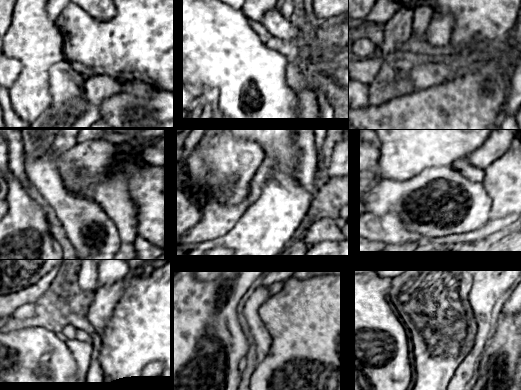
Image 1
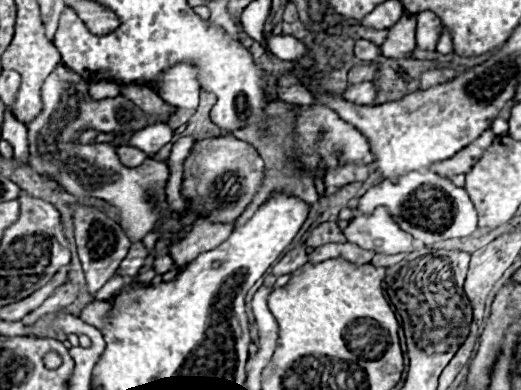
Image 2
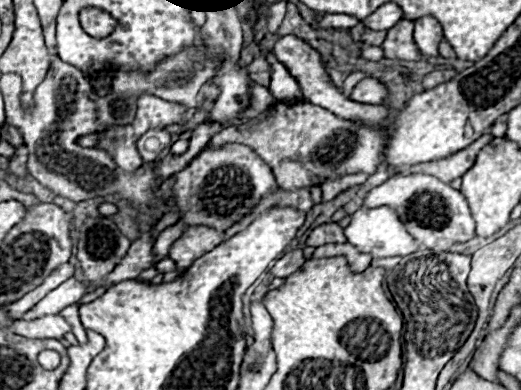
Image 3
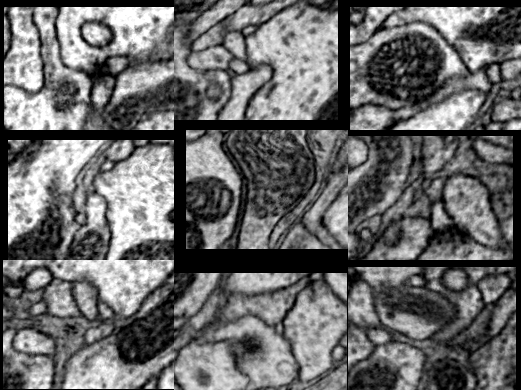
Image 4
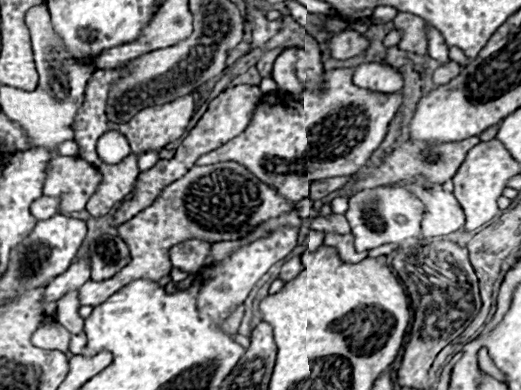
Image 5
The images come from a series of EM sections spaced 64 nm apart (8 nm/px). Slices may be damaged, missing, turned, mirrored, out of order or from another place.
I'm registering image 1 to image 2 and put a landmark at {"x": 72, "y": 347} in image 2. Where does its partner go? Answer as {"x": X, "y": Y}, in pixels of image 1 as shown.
{"x": 67, "y": 338}

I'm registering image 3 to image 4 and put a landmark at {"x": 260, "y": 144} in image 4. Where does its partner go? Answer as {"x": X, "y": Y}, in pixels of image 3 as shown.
{"x": 424, "y": 283}

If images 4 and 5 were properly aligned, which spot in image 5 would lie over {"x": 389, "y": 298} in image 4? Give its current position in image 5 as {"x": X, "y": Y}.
{"x": 53, "y": 166}

